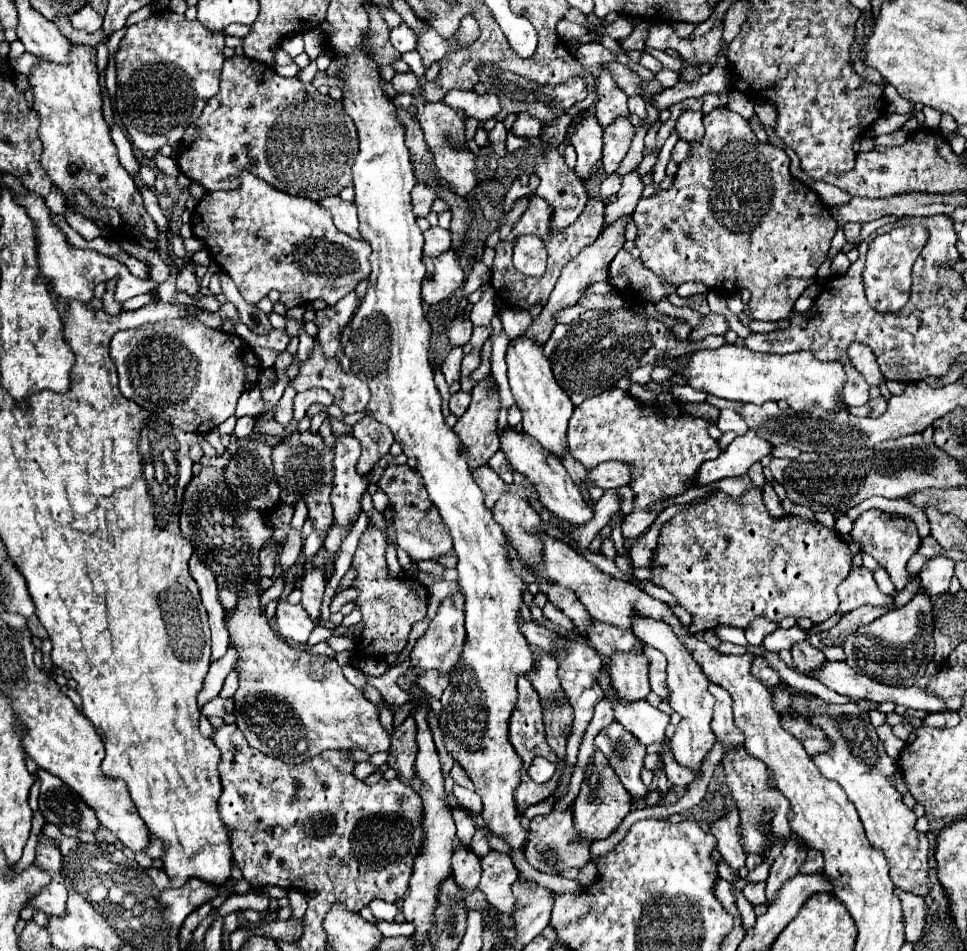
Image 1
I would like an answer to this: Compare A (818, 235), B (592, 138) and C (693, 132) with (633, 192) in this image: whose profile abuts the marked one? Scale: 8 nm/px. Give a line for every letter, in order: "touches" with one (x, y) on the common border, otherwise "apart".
A: touches (636, 207)
B: apart
C: apart

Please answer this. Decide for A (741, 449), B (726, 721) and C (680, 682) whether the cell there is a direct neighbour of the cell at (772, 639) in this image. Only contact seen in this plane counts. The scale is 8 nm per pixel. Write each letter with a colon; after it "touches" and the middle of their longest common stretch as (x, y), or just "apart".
A: apart
B: apart
C: apart

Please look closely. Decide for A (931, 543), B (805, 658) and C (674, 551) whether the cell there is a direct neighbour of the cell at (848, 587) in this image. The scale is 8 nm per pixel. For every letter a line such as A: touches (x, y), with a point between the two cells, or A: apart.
A: apart
B: apart
C: touches (836, 590)

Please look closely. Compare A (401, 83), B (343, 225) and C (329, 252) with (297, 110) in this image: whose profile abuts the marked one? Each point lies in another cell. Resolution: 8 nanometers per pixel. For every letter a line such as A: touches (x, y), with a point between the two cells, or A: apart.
A: apart
B: touches (327, 196)
C: touches (264, 182)

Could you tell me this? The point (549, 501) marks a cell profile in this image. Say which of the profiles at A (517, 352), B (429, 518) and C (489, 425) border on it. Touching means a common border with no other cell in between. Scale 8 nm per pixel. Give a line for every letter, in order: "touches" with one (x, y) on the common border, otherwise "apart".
A: touches (539, 443)
B: apart
C: touches (499, 438)

